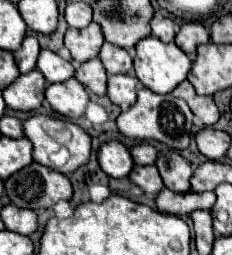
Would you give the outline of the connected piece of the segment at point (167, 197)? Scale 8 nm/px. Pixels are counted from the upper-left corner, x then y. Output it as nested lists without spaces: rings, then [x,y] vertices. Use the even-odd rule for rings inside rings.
[[[160,189],[156,195],[156,207],[162,213],[170,215],[190,215],[196,209],[212,209],[216,195],[212,191],[204,193],[172,193],[170,189]]]

